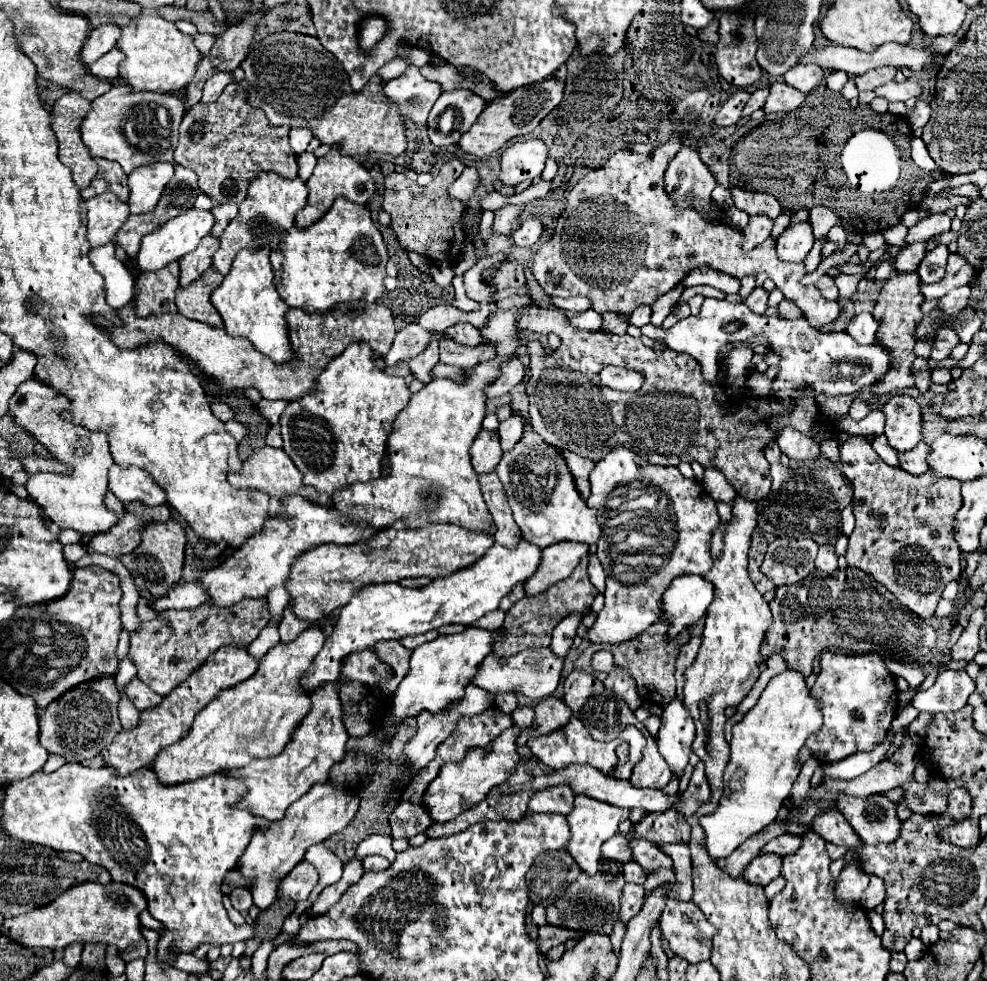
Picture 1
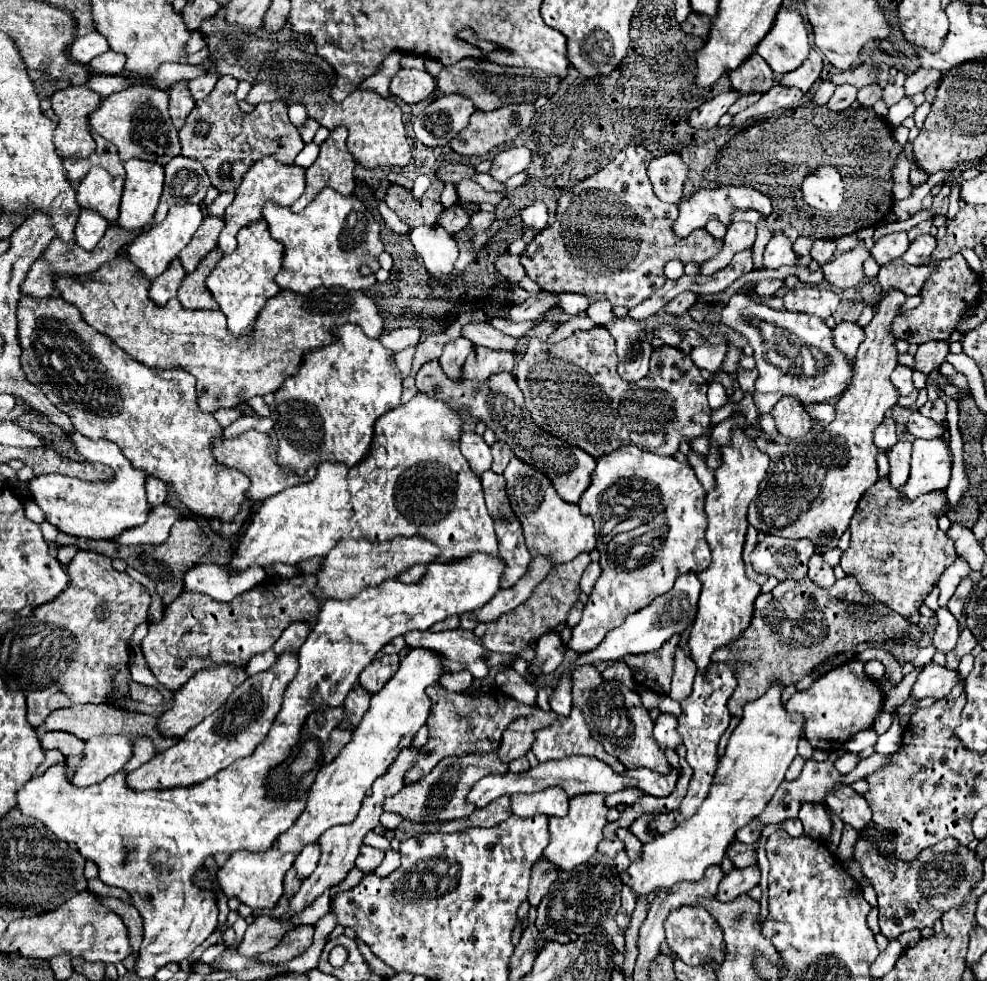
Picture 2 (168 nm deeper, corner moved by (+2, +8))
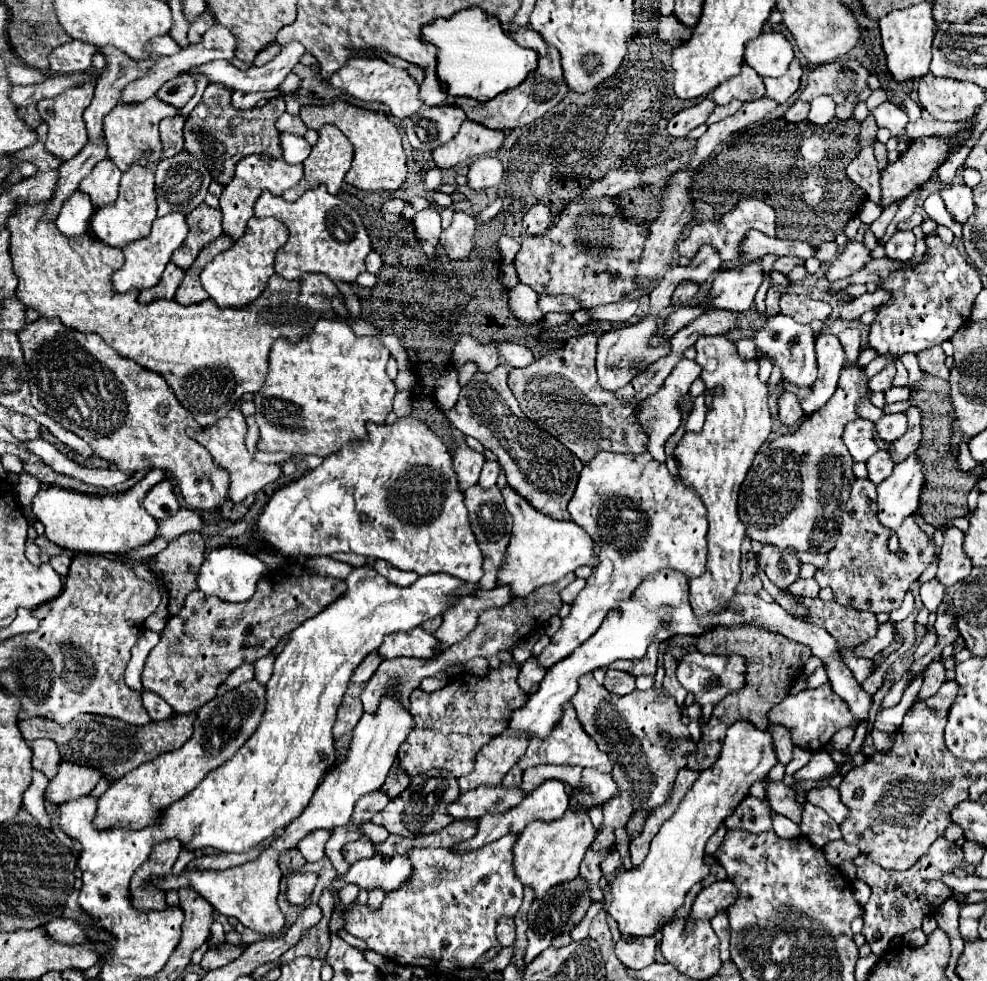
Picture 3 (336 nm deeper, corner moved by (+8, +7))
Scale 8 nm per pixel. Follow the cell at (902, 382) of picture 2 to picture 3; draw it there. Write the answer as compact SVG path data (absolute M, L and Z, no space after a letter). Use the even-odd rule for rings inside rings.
M891 364L891 366L885 366L879 374L875 374L875 376L871 378L871 390L873 390L873 392L877 392L877 390L887 392L887 390L893 386L893 384L891 384L893 376L895 376L895 366L893 366L893 364Z

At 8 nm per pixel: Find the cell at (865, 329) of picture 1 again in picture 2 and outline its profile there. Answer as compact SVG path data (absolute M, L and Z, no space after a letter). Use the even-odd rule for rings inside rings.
M839 323L835 325L833 329L833 345L845 355L847 361L853 361L855 359L855 353L857 353L857 347L859 343L863 341L863 329L857 327L855 323Z

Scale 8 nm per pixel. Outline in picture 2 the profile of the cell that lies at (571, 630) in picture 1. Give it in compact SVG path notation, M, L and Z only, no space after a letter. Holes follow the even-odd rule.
M551 631L551 633L545 633L537 645L535 645L535 659L533 659L533 667L531 673L533 675L545 675L545 673L553 673L561 661L563 661L563 655L565 655L565 647L563 647L563 641L559 637L559 633Z

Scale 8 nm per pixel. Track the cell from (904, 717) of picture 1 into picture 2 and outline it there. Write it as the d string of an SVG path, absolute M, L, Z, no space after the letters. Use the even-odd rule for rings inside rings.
M873 728L860 731L845 743L845 747L859 753L868 747L873 747L878 740L878 735Z

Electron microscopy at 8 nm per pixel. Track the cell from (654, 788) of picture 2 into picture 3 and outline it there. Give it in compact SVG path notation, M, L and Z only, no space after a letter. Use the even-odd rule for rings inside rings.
M593 768L583 770L581 784L583 784L583 790L573 792L571 804L583 804L583 806L591 808L597 804L605 804L609 798L613 798L619 792L611 774L597 772Z

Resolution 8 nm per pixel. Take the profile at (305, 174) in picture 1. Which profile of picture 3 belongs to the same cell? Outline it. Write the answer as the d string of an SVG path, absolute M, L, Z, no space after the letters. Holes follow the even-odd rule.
M287 132L281 134L281 146L283 146L283 160L289 164L301 164L311 154L311 144L305 138Z

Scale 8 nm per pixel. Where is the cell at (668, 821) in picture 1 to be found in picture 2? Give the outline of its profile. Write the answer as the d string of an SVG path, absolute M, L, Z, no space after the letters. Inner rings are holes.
M713 663L703 673L697 669L695 683L693 683L693 693L685 701L681 701L683 713L677 719L679 721L677 731L683 737L683 745L687 749L687 757L685 759L693 767L693 779L689 783L689 791L687 791L679 811L655 813L653 815L653 821L649 825L657 833L667 833L673 827L677 827L677 823L681 823L683 819L689 819L697 811L697 807L703 803L705 795L709 793L709 787L711 787L711 781L713 781L713 775L715 775L715 769L717 769L717 761L719 761L719 757L717 757L717 743L719 743L721 735L725 733L725 729L729 725L729 719L731 719L731 715L727 711L727 701L733 695L735 687L737 687L735 673L725 663Z

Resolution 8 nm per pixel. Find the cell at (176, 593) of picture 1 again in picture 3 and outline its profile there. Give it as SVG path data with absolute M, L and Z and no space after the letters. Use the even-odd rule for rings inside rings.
M219 548L205 558L197 576L197 586L207 596L217 596L227 602L245 602L255 594L255 586L263 578L263 574L265 564L257 556L241 552L237 548Z

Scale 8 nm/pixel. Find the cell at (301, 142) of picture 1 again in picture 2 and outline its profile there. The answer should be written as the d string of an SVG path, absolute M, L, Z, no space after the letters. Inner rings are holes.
M293 103L293 105L289 107L289 119L291 119L295 125L305 123L305 119L307 119L305 105L303 105L303 103Z

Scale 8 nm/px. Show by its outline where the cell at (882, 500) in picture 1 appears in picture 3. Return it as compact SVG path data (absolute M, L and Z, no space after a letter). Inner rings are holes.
M855 480L849 500L843 512L841 534L835 548L829 552L829 560L815 572L815 580L821 588L829 586L835 592L835 600L843 606L867 610L873 614L893 612L903 604L903 596L909 586L931 566L937 558L935 540L929 538L915 522L913 516L903 520L895 532L899 538L899 550L889 550L891 530L883 528L877 518L877 492L871 480Z

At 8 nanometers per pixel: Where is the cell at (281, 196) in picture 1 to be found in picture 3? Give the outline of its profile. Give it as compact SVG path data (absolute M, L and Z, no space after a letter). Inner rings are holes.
M251 154L247 158L243 158L237 168L235 168L235 176L233 180L223 188L221 194L221 212L223 212L223 234L229 236L231 240L239 240L245 232L247 220L253 216L253 204L259 198L259 194L263 190L281 196L281 192L293 188L299 180L303 178L303 166L301 164L287 164L281 158L267 158L261 154Z

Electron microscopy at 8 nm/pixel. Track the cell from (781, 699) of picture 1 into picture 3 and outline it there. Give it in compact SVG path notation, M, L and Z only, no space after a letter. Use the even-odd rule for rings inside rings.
M745 720L731 724L721 756L709 770L701 772L679 810L661 826L657 836L651 840L645 862L633 870L619 872L619 876L611 882L613 902L607 912L617 920L625 938L653 936L659 922L671 920L673 912L683 906L683 898L691 886L709 874L709 864L705 862L707 840L717 832L723 820L731 816L739 802L749 796L749 788L757 780L767 778L777 762L771 730L759 730Z

